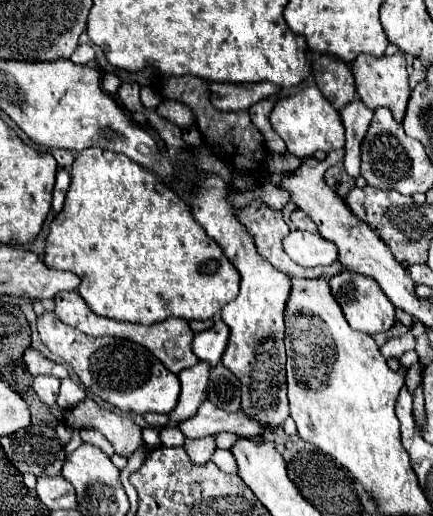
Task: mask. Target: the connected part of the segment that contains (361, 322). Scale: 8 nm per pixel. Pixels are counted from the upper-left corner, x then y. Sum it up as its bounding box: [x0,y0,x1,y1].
[328,271,396,335]

